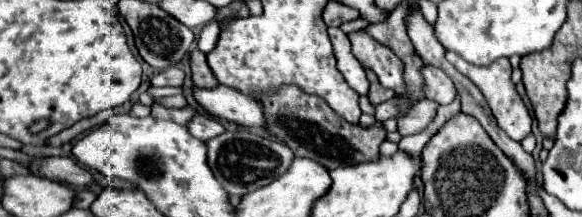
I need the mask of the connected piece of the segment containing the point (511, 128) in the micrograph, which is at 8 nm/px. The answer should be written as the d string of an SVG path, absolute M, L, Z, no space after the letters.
M447 53L447 61L457 69L461 71L465 77L469 77L477 87L479 91L485 95L499 127L515 141L521 141L525 139L529 133L531 133L531 115L523 103L523 99L519 97L517 89L515 89L515 83L511 81L511 65L509 65L509 59L497 59L495 63L487 65L487 67L477 67L477 65L471 65L467 63L465 59L461 59L457 53Z

